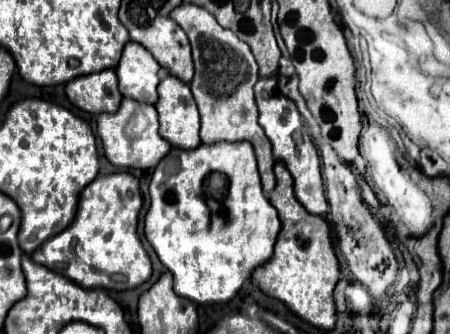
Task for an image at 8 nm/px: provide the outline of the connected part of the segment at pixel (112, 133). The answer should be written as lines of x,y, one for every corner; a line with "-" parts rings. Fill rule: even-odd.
122,98
118,112
98,114
98,134
102,138
104,154
110,164
118,168
138,168
152,170
162,156
170,152
170,142
166,142
158,132
158,112
152,104
142,104
138,100

